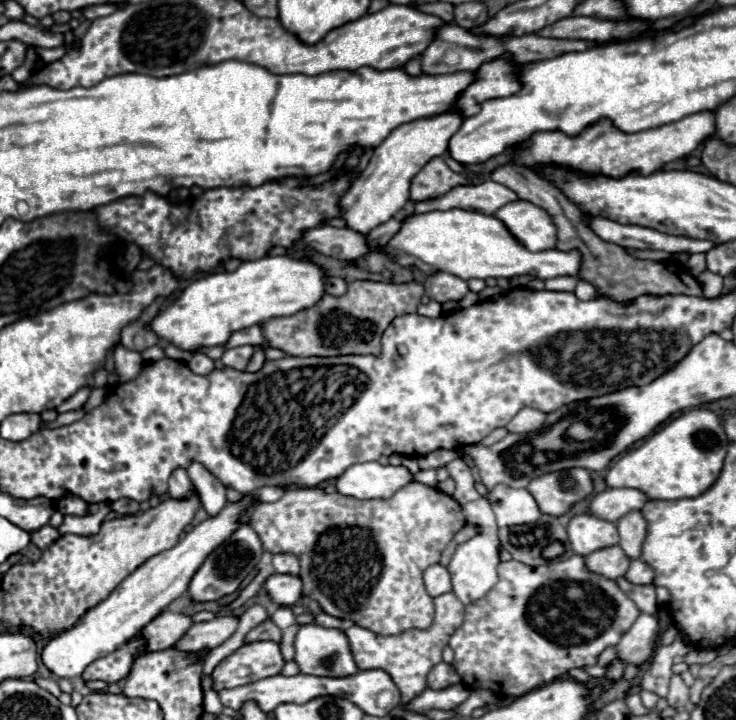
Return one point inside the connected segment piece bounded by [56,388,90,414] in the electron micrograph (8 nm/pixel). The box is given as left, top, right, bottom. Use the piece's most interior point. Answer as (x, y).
(74, 402)

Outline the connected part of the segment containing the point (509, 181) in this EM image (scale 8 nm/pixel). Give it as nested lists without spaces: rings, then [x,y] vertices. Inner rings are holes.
[[[508,162],[500,168],[496,168],[490,178],[494,182],[500,182],[504,186],[508,186],[510,190],[514,190],[522,200],[528,200],[540,208],[544,208],[556,228],[558,228],[558,250],[562,252],[570,252],[570,250],[578,250],[582,256],[582,264],[580,264],[580,280],[590,282],[598,296],[604,296],[616,304],[624,304],[628,306],[632,300],[636,300],[638,296],[666,296],[666,294],[686,294],[686,296],[702,296],[702,288],[698,284],[698,280],[690,274],[690,284],[686,284],[682,280],[682,270],[670,262],[650,262],[650,260],[638,260],[632,258],[630,254],[626,254],[624,248],[616,246],[616,244],[608,244],[604,240],[600,240],[586,224],[586,218],[582,214],[582,210],[578,210],[566,196],[564,192],[560,192],[556,188],[556,184],[548,182],[546,178],[538,176],[534,170],[522,168],[514,162]],[[600,268],[604,268],[604,276],[600,276]]]

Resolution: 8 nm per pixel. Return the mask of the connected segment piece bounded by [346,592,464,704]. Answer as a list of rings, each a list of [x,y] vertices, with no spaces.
[[[452,592],[436,596],[434,606],[436,606],[436,618],[428,630],[406,630],[396,636],[380,636],[360,626],[352,626],[346,630],[346,638],[350,642],[350,650],[352,650],[356,666],[360,670],[388,672],[394,684],[398,686],[404,698],[404,704],[410,704],[416,696],[420,696],[420,692],[424,692],[426,676],[430,668],[442,662],[444,646],[448,644],[450,636],[456,632],[456,628],[460,628],[464,620],[464,604],[460,604],[460,600]]]

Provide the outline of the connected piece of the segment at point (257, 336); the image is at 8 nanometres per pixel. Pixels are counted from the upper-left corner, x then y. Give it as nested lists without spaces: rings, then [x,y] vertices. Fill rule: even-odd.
[[[250,326],[246,330],[240,330],[236,334],[232,334],[232,338],[228,340],[228,348],[236,348],[236,346],[244,346],[244,344],[252,344],[252,346],[266,346],[264,340],[264,332],[262,326]]]

